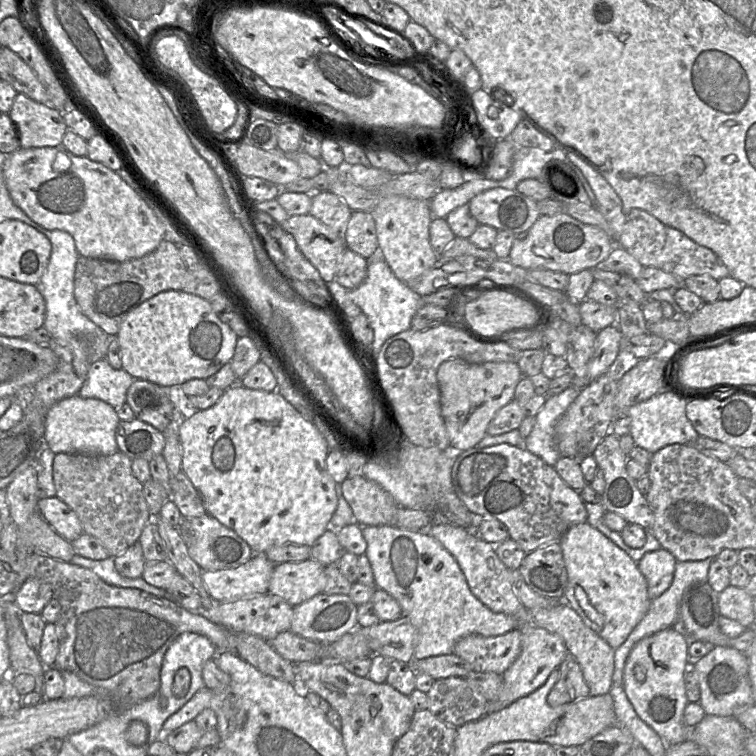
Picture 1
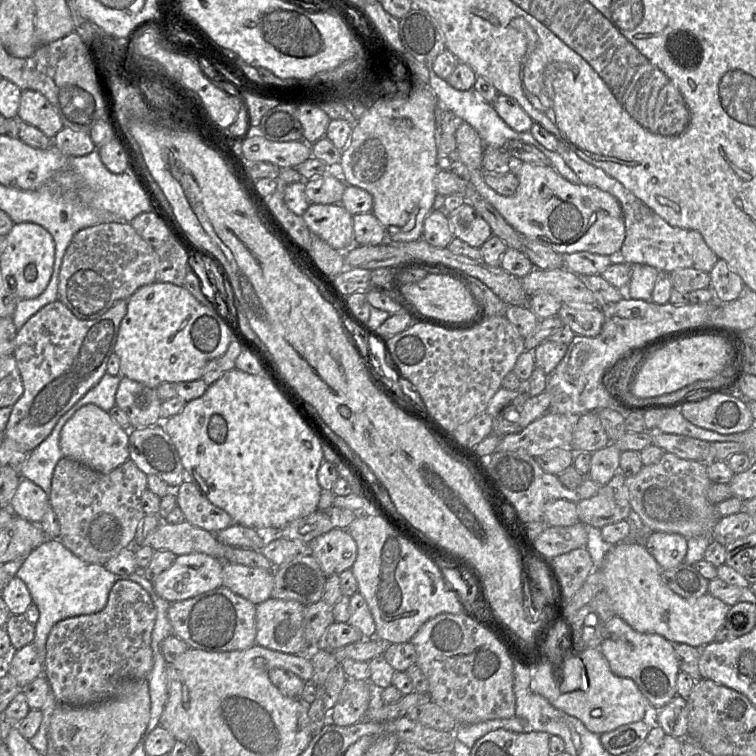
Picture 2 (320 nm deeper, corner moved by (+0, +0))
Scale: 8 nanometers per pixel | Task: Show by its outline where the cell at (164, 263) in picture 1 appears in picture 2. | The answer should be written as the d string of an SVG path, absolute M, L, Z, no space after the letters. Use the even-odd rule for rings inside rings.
M128 222L102 223L79 230L68 245L58 277L58 300L80 320L103 315L117 300L128 300L140 287L156 281L159 257Z

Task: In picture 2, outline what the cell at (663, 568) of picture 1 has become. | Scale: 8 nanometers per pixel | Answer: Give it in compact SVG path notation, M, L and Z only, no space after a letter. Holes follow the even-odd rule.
M651 532L643 544L659 567L668 570L683 562L687 553L687 541L677 533Z

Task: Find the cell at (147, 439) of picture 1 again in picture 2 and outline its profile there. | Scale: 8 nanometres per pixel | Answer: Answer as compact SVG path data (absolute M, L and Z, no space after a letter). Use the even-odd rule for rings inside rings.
M164 424L131 429L129 459L146 475L157 475L170 486L184 482L185 468Z

